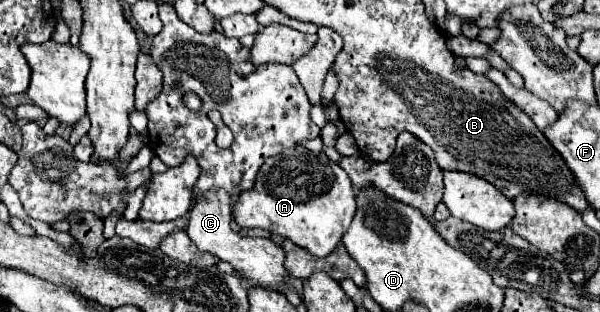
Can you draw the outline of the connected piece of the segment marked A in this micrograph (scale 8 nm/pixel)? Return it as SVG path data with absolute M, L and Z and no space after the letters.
M303 146L267 158L255 178L255 186L241 192L233 204L233 220L241 228L265 228L275 236L289 238L315 256L333 252L347 232L353 214L355 190L347 172L323 152L311 152Z

